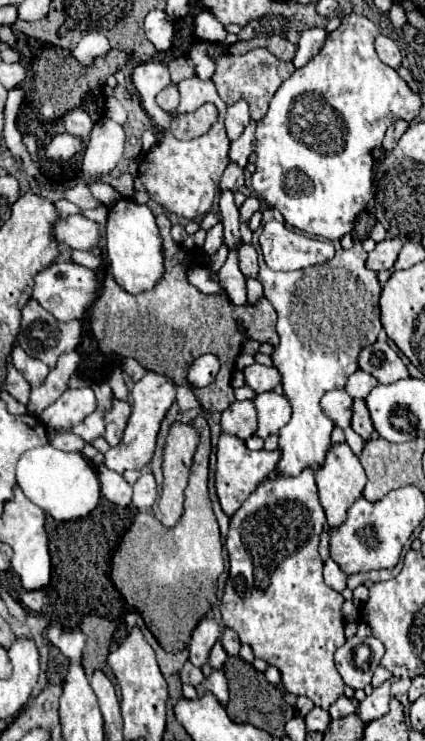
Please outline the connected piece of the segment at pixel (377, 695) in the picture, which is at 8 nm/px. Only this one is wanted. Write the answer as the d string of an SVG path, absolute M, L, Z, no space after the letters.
M390 681L382 683L380 687L376 687L358 707L358 715L362 717L364 723L370 723L382 715L386 715L388 709L388 701L390 701Z

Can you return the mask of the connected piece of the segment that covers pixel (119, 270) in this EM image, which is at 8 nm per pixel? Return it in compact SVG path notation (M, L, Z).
M120 199L110 209L106 225L106 255L116 283L128 293L142 293L156 285L156 281L164 275L164 255L156 219L148 205L138 205L130 199Z

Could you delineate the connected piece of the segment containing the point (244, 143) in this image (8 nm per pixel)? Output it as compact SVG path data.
M250 121L250 125L244 129L242 137L230 143L230 153L228 153L228 157L230 157L232 163L246 167L248 157L250 157L252 151L254 151L254 131L256 131L256 123Z

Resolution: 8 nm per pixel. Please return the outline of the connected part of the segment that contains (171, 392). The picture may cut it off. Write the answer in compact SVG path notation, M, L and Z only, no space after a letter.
M146 371L146 375L134 385L132 389L132 415L128 419L128 425L124 429L124 437L116 447L110 447L104 453L104 465L116 473L124 473L126 469L142 469L144 465L150 463L156 447L156 435L160 429L160 423L170 409L170 405L176 399L176 385L154 371Z

